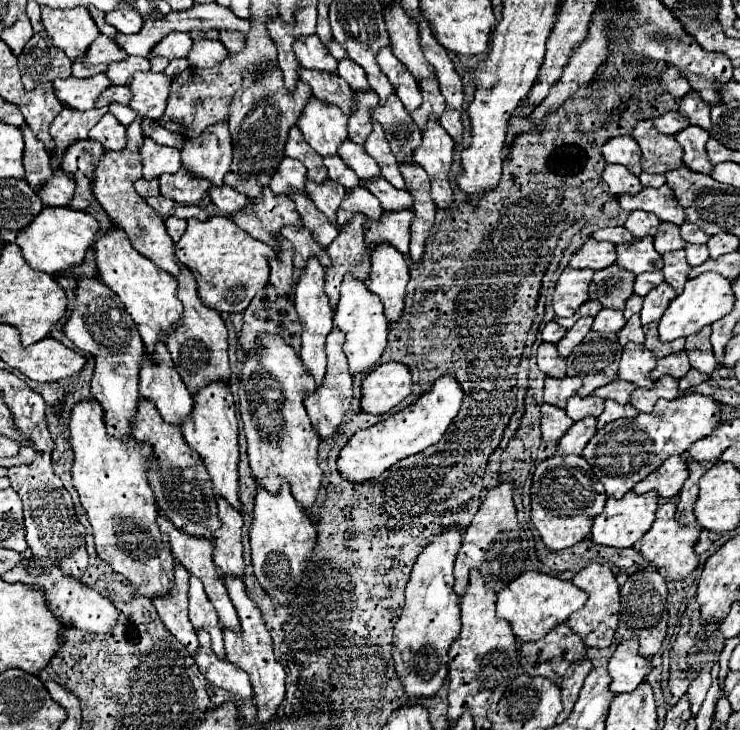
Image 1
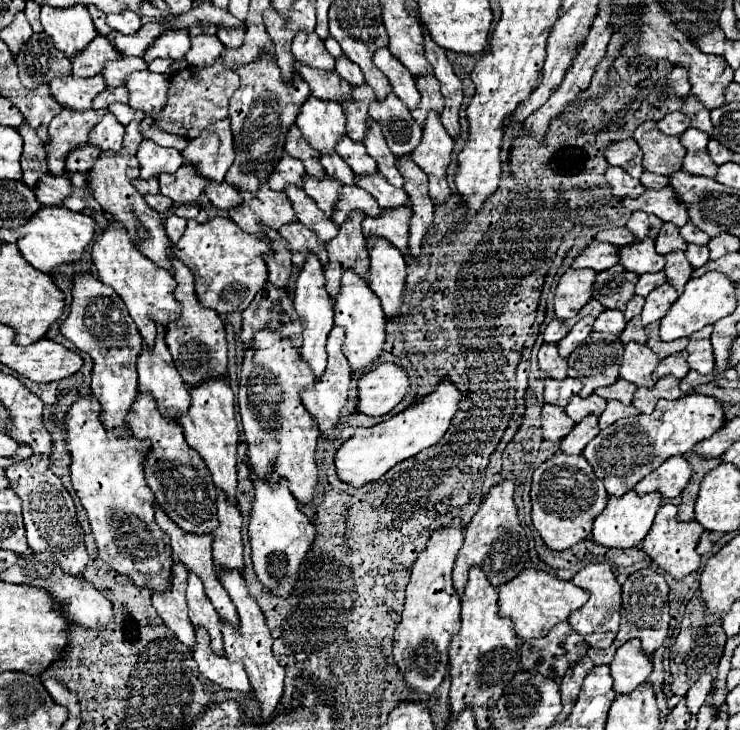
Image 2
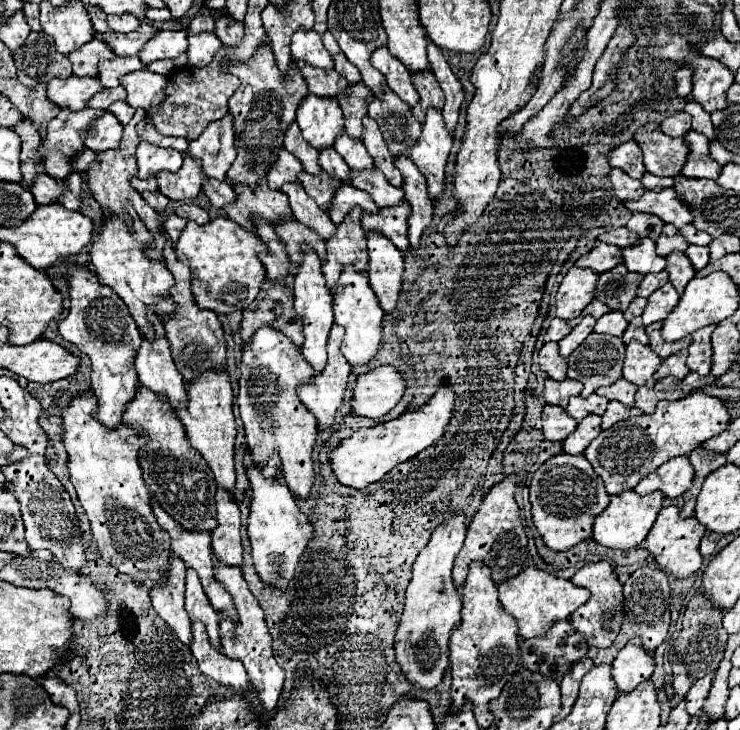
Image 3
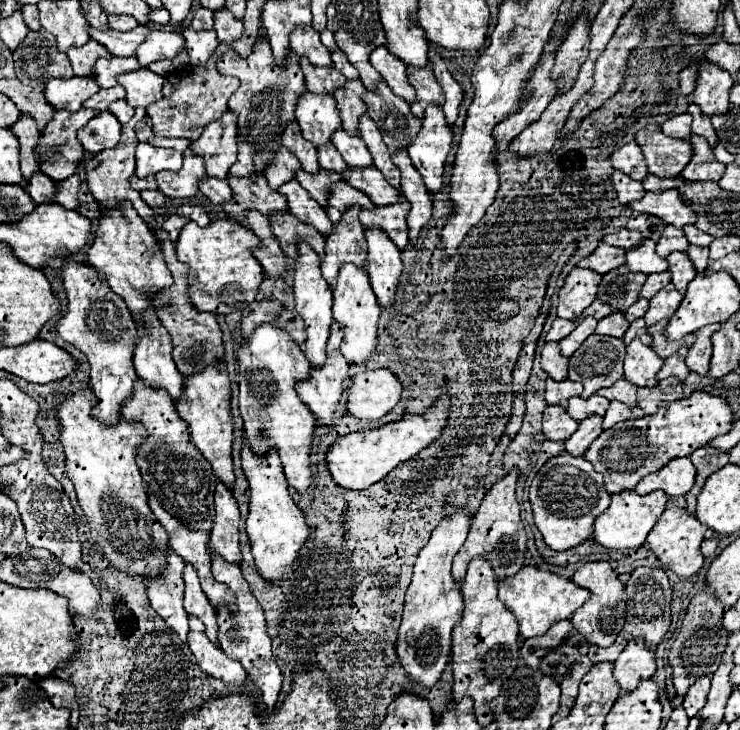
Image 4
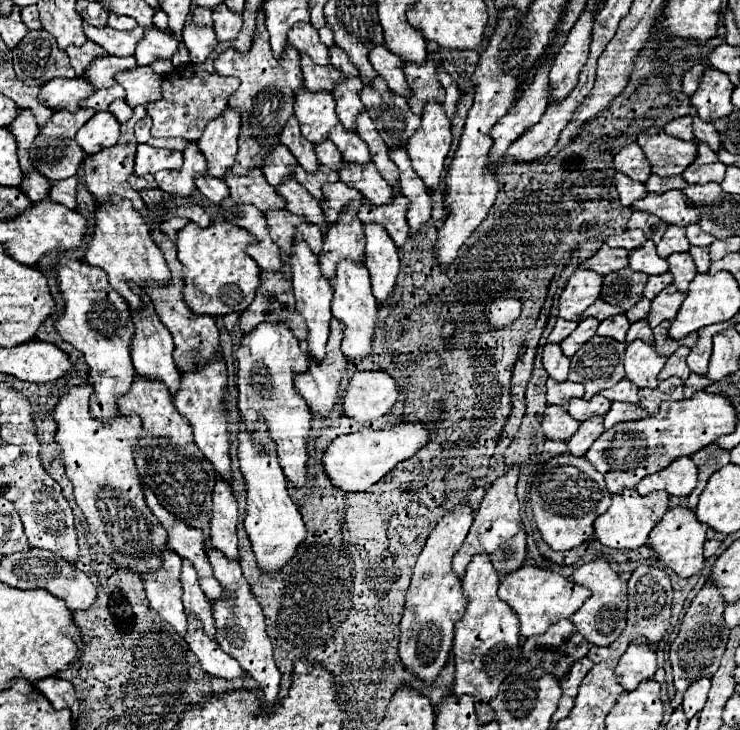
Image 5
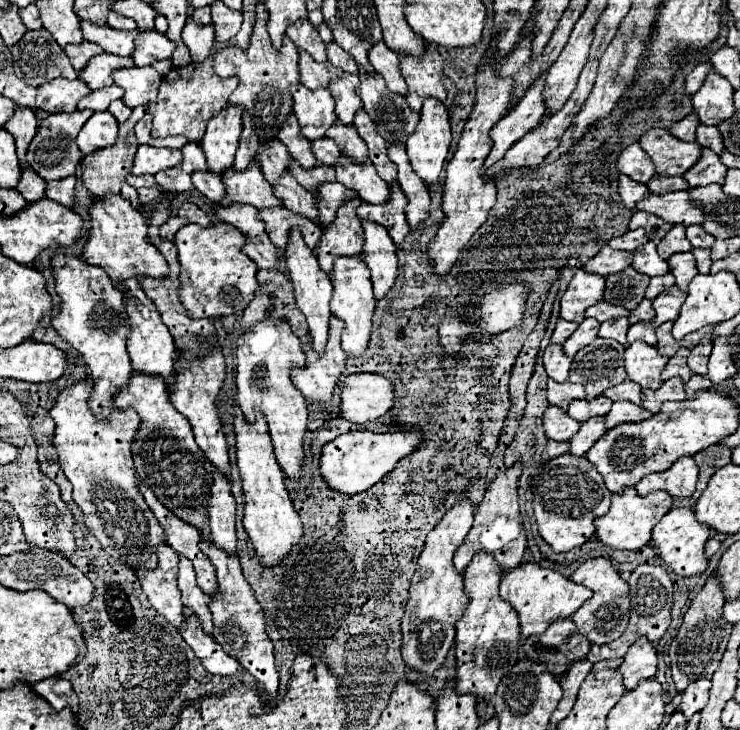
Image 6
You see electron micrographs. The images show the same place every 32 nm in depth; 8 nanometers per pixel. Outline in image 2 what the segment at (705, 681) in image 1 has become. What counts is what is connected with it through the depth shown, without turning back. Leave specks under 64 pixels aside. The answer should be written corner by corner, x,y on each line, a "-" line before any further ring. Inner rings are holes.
706,674
706,678
696,680
696,682
690,686
690,690
688,690
688,694
686,694
686,702
688,702
690,714
698,714
698,710
700,710
700,706
704,704
706,694
710,692
710,688
712,688
712,676
710,676
710,674

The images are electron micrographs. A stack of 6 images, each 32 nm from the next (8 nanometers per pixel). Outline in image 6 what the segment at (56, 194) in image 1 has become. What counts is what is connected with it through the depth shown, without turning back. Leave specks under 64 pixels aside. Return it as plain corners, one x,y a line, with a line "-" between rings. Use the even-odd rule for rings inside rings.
24,170
22,172
22,178
20,178
20,184
16,186
20,188
20,194
28,200
28,202
36,202
36,200
42,200
46,198
44,192
46,192
46,180
42,176
36,176
36,172
32,170

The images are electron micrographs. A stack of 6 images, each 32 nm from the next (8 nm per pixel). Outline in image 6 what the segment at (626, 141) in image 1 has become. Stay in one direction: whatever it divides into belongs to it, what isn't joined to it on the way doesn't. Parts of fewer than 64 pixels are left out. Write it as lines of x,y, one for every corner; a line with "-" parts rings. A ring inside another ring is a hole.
630,144
620,152
616,158
616,168
640,184
646,184
656,174
652,160
638,144

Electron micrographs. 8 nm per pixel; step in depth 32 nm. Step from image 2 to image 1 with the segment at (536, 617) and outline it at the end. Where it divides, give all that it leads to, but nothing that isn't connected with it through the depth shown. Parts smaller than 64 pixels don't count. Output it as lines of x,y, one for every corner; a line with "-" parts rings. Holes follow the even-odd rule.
524,572
520,578
512,580
512,584
508,584
502,592
498,592
496,616
510,622
510,628
520,642
532,642
540,640
552,628
566,622
572,612
580,610
586,604
586,600
588,594
576,588
572,582
564,582
542,572

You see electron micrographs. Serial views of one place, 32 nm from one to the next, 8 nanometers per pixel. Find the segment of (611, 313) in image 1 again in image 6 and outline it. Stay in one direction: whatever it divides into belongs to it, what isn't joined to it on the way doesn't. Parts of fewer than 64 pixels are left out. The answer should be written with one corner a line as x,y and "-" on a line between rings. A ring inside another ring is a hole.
624,316
622,318
614,318
614,320
606,320
606,322
600,324
598,336
602,336
602,338
614,338
616,342
628,346
628,342
626,342
628,328
630,328
630,322

